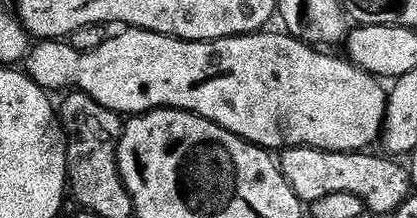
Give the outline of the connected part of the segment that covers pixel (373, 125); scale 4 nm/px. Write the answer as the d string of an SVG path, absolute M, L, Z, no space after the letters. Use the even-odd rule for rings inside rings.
M125 29L120 32L122 35L110 34L99 49L83 52L76 51L68 42L47 39L30 46L23 70L44 91L65 93L76 89L122 117L166 109L189 111L256 147L314 147L320 151L350 153L372 148L369 146L380 140L385 125L387 91L381 88L382 80L356 67L348 58L324 55L321 52L324 50L302 43L294 35L272 35L271 32L265 29L252 35L196 43L150 31Z

